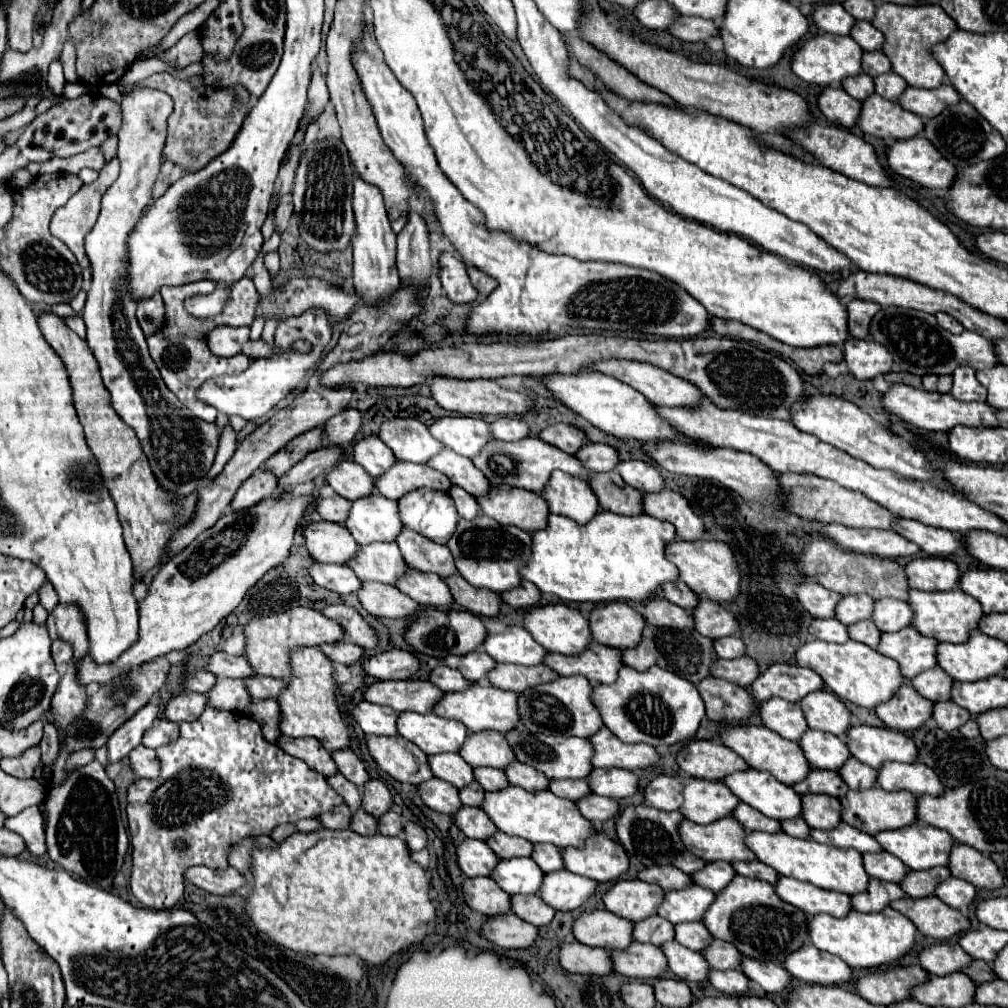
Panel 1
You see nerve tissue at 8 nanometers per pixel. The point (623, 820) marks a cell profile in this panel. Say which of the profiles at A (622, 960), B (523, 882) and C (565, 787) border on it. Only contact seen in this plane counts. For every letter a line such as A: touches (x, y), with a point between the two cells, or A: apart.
A: apart
B: apart
C: apart

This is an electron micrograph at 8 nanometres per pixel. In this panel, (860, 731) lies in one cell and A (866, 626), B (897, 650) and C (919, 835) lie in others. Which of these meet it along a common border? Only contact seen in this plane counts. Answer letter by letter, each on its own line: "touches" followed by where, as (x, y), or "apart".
A: apart
B: apart
C: apart

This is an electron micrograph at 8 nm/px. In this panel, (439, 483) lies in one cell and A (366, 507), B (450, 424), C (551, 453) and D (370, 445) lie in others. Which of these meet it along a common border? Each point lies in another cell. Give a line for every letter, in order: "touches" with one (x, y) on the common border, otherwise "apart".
A: touches (384, 496)
B: apart
C: apart
D: touches (384, 471)

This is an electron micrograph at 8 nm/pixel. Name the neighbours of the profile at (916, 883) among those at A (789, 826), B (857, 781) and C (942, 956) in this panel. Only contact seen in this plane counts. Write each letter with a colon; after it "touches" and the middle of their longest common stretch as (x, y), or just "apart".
A: apart
B: apart
C: apart

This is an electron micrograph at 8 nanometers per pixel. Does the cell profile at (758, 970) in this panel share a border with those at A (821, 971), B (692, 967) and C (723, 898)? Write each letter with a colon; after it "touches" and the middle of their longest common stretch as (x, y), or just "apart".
A: touches (785, 971)
B: apart
C: touches (762, 958)

